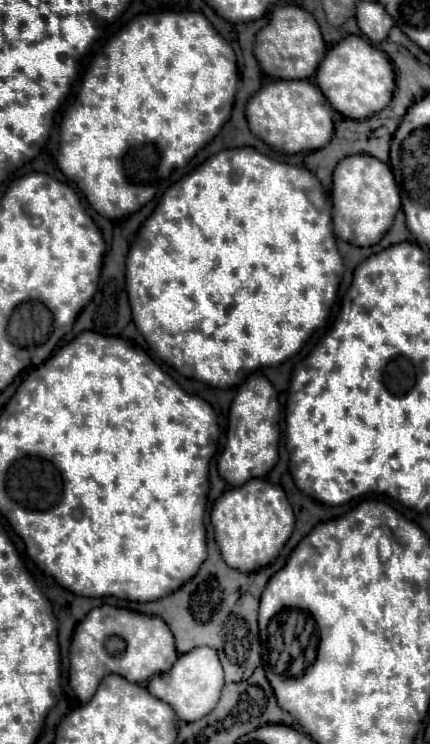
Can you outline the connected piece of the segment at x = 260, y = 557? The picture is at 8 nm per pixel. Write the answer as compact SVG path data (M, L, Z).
M253 479L243 487L225 491L215 501L211 523L215 527L215 541L221 549L223 561L241 573L253 573L269 565L279 555L279 551L291 537L295 515L281 487L271 485L265 479Z

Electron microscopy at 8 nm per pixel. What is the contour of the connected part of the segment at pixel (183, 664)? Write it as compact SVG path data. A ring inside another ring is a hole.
M195 647L193 651L179 655L173 669L155 675L149 681L147 689L149 693L153 693L153 697L169 703L177 713L179 721L187 721L187 723L199 721L201 717L205 717L205 713L213 711L223 689L223 667L219 663L217 651L211 647Z

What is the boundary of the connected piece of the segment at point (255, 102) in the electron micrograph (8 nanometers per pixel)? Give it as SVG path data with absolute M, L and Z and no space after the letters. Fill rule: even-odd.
M309 81L267 83L249 99L245 115L251 133L285 155L323 149L333 137L333 109L321 89Z

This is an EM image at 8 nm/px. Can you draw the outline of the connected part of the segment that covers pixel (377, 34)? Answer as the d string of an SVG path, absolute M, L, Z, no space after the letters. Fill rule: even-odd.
M373 1L373 3L357 3L357 23L359 29L363 31L365 37L369 37L373 43L381 43L387 39L393 23L393 17L389 17L389 13L383 9L381 3Z

